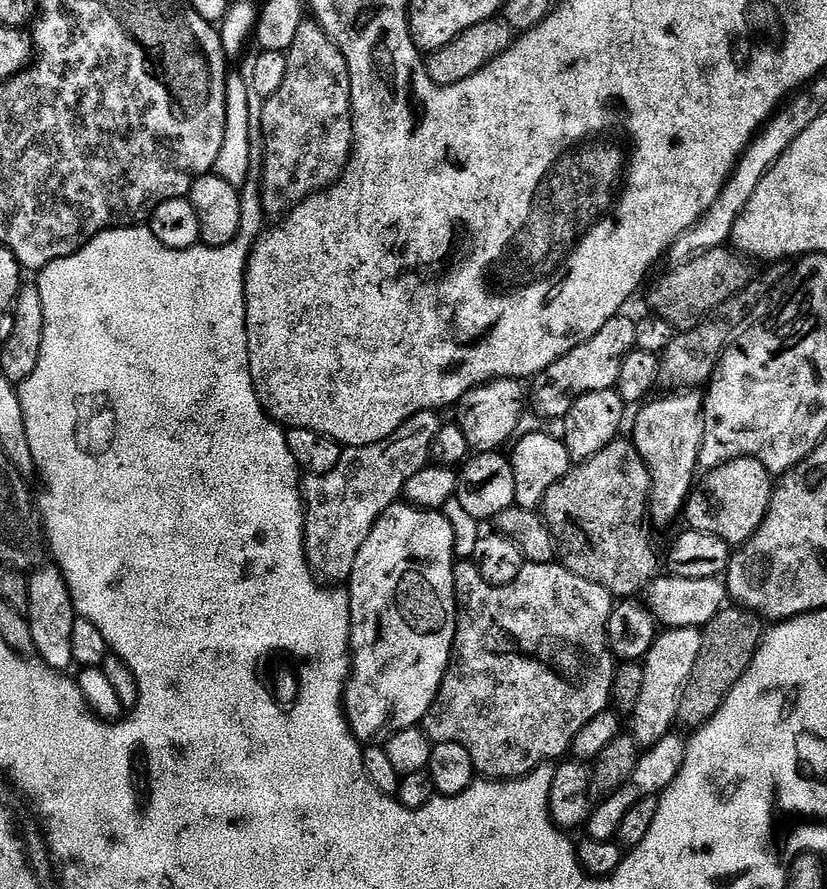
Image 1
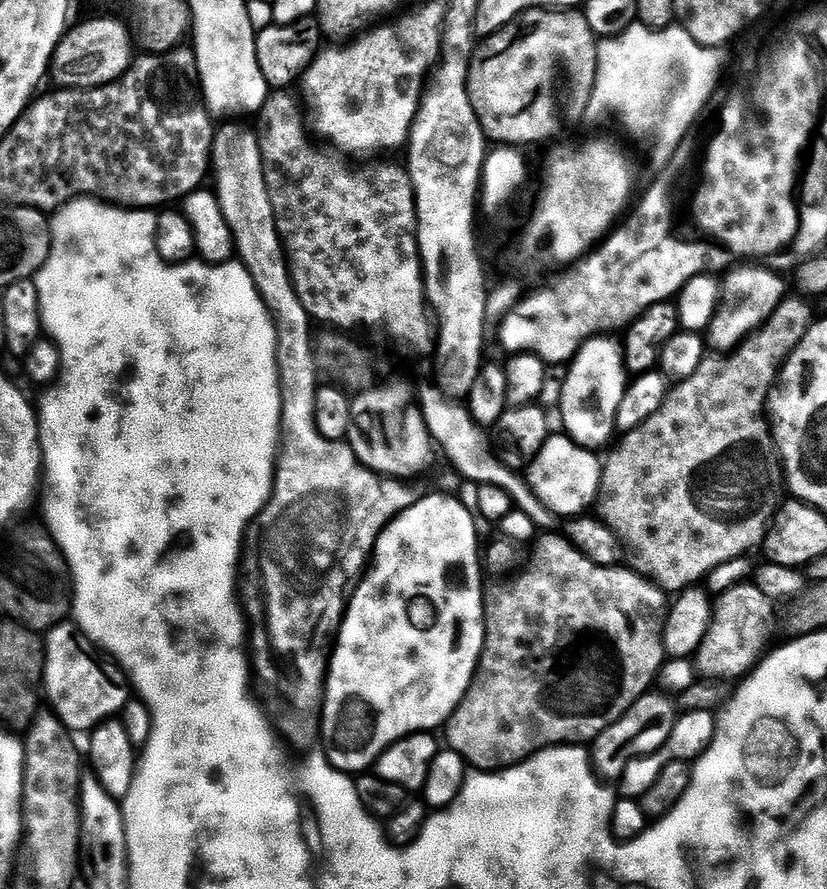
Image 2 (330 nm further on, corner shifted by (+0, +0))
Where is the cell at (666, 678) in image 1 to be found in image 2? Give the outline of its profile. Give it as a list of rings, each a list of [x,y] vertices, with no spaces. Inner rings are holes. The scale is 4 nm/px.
[[[745,582],[717,595],[712,621],[694,655],[695,667],[701,677],[721,682],[739,681],[764,659],[772,640],[772,623],[776,620],[774,601],[766,598],[755,583]],[[769,643],[769,644],[768,644]]]

